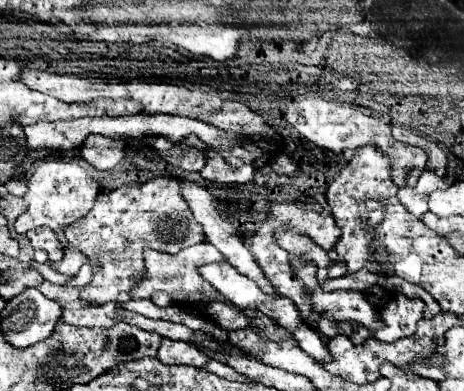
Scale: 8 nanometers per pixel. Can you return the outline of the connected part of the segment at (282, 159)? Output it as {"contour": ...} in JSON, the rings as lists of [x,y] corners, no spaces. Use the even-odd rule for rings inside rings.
{"contour":[[[279,153],[279,155],[273,159],[271,167],[273,167],[273,171],[277,171],[277,173],[281,173],[281,175],[287,175],[287,177],[293,177],[295,171],[297,171],[297,163],[293,163],[293,161],[291,161],[287,155],[283,155],[283,153]]]}

